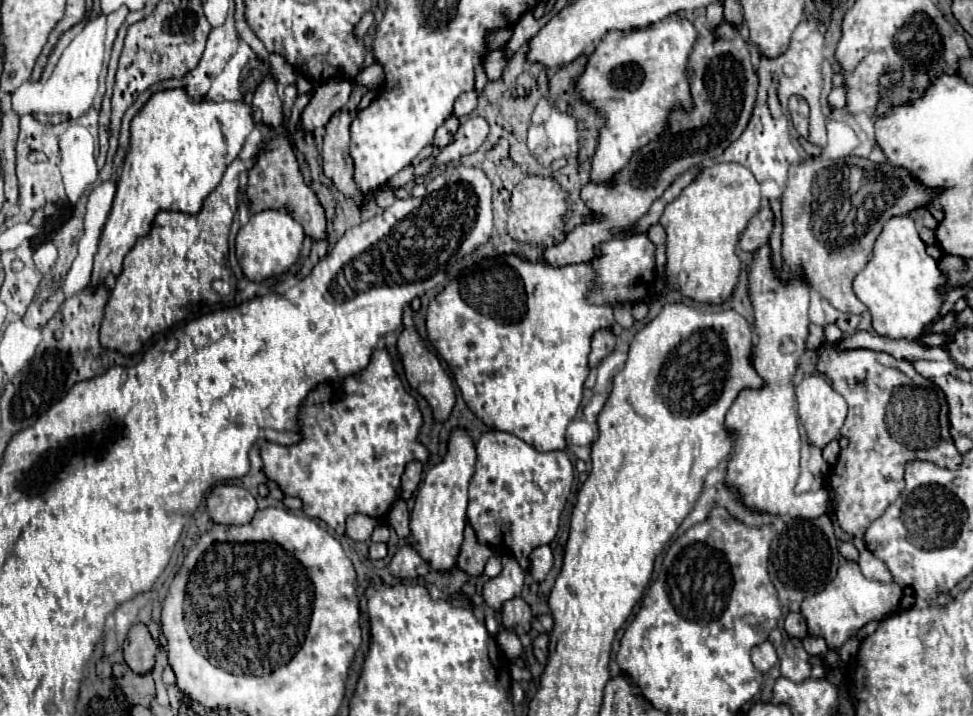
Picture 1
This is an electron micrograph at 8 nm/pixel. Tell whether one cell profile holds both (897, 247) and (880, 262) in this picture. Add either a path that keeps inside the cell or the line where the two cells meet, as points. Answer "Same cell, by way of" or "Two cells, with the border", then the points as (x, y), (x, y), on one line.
Same cell, by way of (889, 254)

